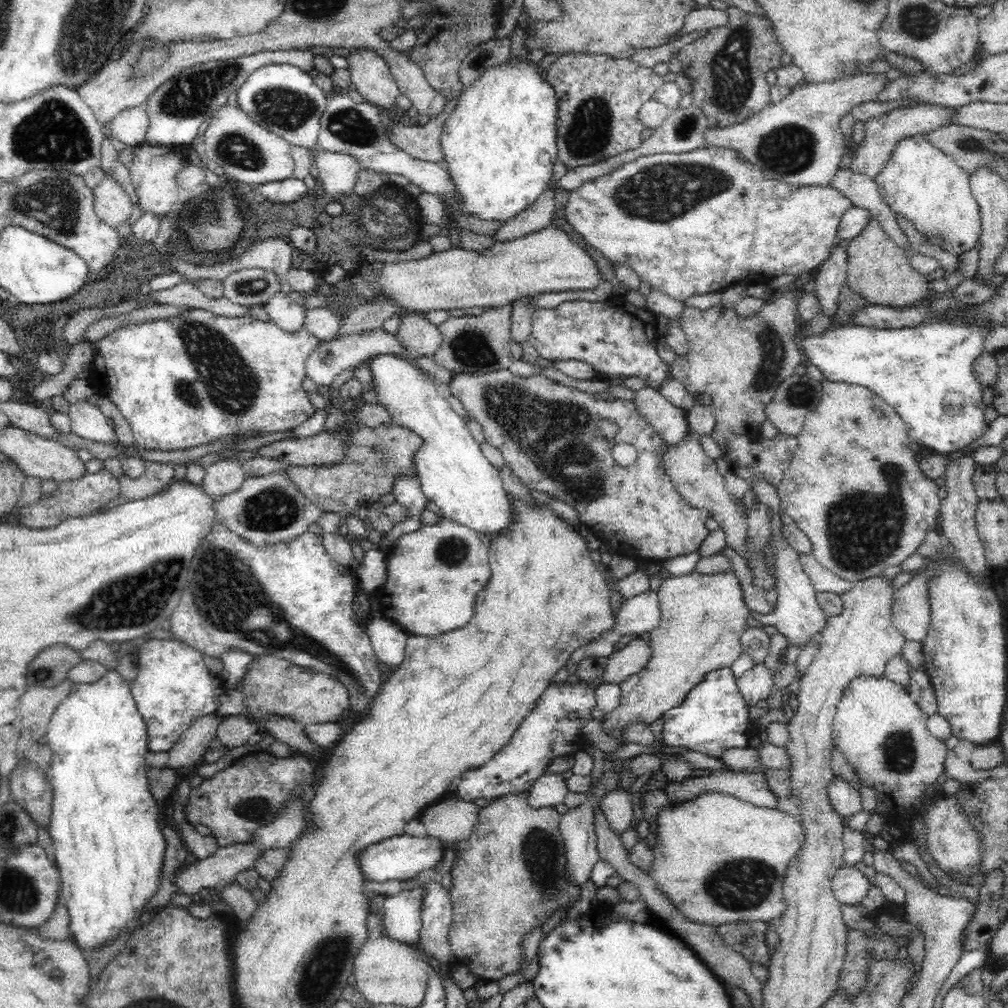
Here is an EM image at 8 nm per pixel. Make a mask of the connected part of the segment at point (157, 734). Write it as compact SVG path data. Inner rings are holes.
M150 638L136 651L138 675L130 682L131 695L146 723L149 750L168 752L196 718L217 712L224 688L209 676L202 653L176 638Z

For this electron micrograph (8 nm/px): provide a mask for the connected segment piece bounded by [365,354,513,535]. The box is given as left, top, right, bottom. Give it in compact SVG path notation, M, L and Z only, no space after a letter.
M378 354L365 364L371 374L371 389L376 392L378 405L391 415L391 425L409 430L422 439L420 449L413 455L415 463L414 477L429 502L434 502L441 510L443 517L469 527L471 530L489 532L492 535L510 527L513 522L512 505L508 493L502 488L502 481L492 464L483 456L480 445L471 438L467 425L455 414L450 403L438 394L433 379L412 361L392 354Z

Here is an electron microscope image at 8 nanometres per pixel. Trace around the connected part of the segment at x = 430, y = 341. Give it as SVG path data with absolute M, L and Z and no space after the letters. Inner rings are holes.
M424 313L405 314L396 335L409 356L433 356L443 341L441 330Z

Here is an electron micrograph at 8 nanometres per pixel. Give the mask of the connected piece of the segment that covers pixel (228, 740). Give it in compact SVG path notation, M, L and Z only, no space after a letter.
M230 715L218 725L215 737L220 740L224 748L232 749L248 744L248 739L252 734L258 732L258 725L250 722L242 715Z

